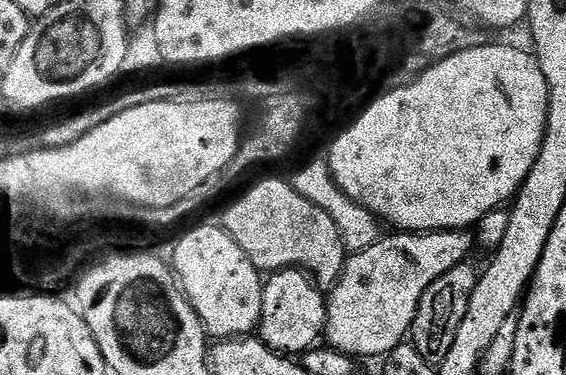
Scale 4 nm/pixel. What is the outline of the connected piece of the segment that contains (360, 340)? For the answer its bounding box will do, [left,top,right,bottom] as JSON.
[322,230,474,358]

